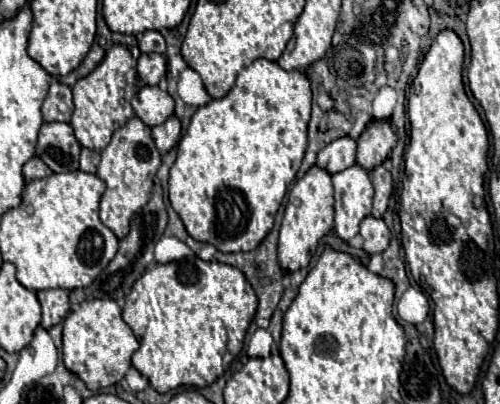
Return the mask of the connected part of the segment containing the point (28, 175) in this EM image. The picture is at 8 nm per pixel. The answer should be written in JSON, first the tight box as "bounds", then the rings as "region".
{"bounds":[23,157,51,181],"region":[[[33,157],[33,159],[29,159],[29,161],[25,163],[23,175],[25,175],[25,181],[43,179],[43,177],[49,177],[49,175],[51,175],[51,169],[49,169],[39,157]]]}

